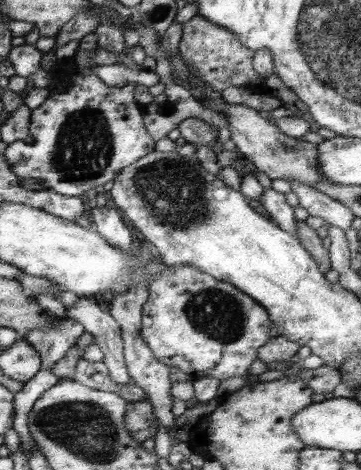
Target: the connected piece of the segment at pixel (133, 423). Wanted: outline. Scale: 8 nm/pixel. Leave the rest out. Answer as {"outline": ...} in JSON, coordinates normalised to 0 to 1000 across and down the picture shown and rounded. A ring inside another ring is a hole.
{"outline":[[[407,849],[355,857],[349,904],[385,943],[402,940],[413,930],[429,932],[440,902],[424,857]]]}

